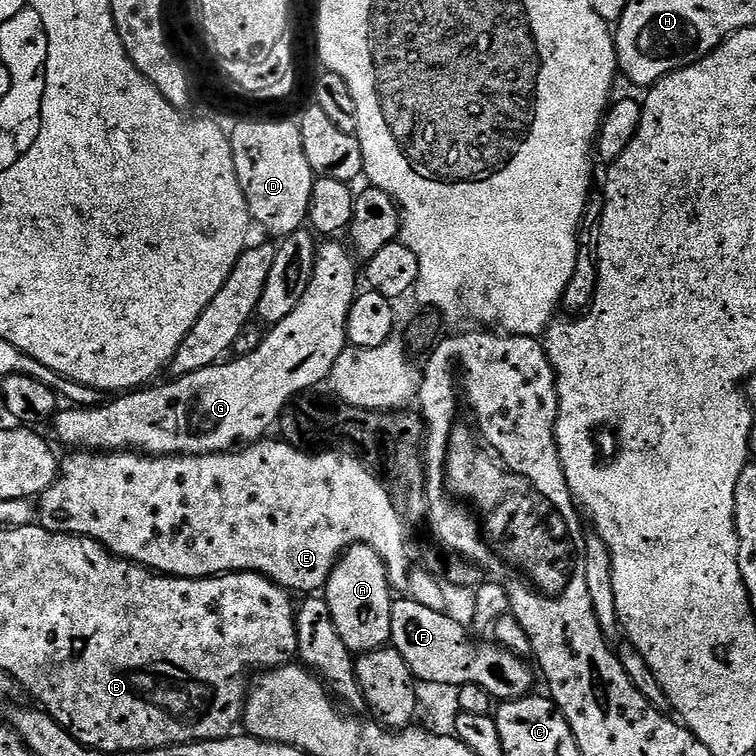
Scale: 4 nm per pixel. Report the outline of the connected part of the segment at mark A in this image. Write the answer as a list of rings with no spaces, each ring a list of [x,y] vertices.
[[[352,544],[334,566],[322,589],[334,626],[349,652],[363,654],[385,647],[392,639],[394,589],[388,583],[384,559],[368,544]]]

